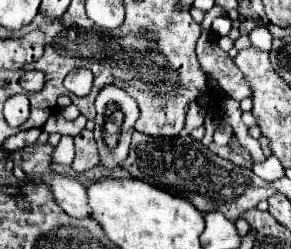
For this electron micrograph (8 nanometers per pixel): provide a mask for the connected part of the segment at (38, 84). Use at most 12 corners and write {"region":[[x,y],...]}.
{"region":[[24,71],[20,85],[26,91],[44,87],[42,71]]}

